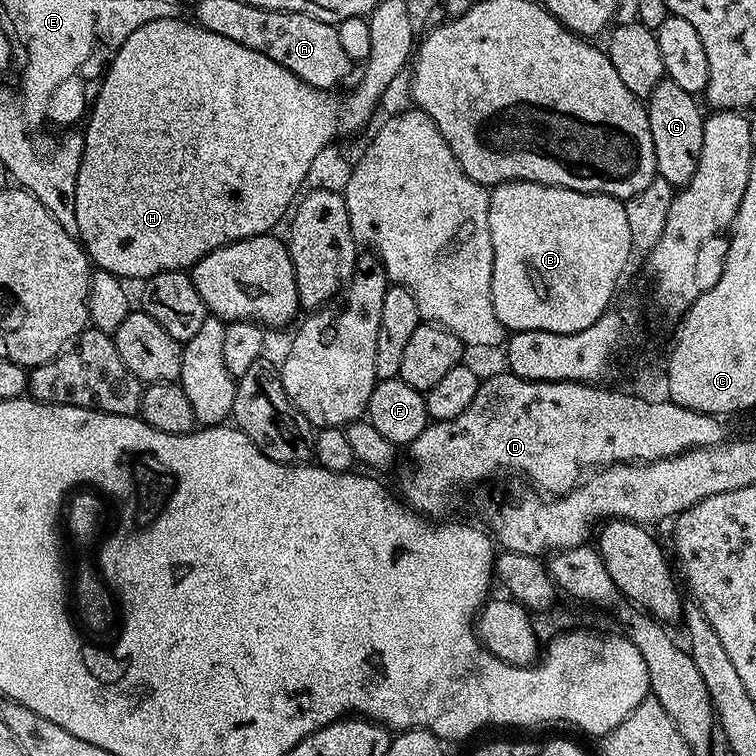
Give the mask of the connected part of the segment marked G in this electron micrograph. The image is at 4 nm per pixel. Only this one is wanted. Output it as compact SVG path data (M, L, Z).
M667 78L660 80L658 86L654 86L654 90L646 97L650 138L654 138L656 175L668 184L688 184L690 178L694 178L694 170L698 170L706 116L700 113L696 100L693 93L682 90L682 86L674 86L674 82Z

